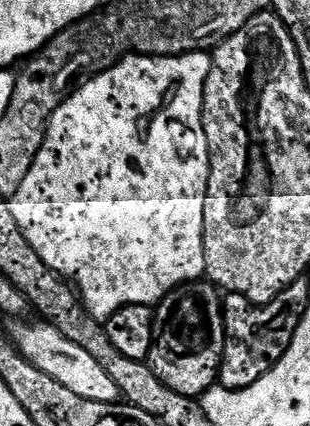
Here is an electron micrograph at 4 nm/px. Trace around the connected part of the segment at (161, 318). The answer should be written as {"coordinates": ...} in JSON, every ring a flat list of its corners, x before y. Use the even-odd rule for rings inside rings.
{"coordinates":[[209,281,184,283,174,291,169,291,154,312,154,340,150,346,149,365,156,377,168,389,181,395,201,397,209,387,219,382,222,358,226,348,226,313,224,295]]}

